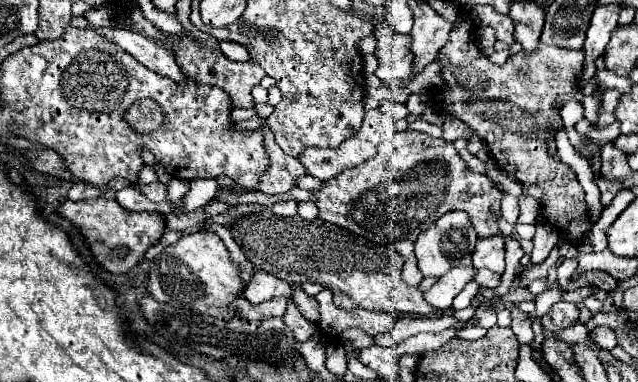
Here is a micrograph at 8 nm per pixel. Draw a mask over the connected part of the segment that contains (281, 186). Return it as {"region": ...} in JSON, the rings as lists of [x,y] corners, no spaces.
{"region":[[[259,119],[259,121],[261,121],[259,131],[263,133],[263,145],[269,155],[269,167],[263,173],[263,177],[259,179],[259,191],[285,193],[291,187],[295,187],[295,179],[299,175],[307,175],[307,171],[303,169],[303,165],[295,157],[289,157],[279,149],[267,121],[265,119]]]}

